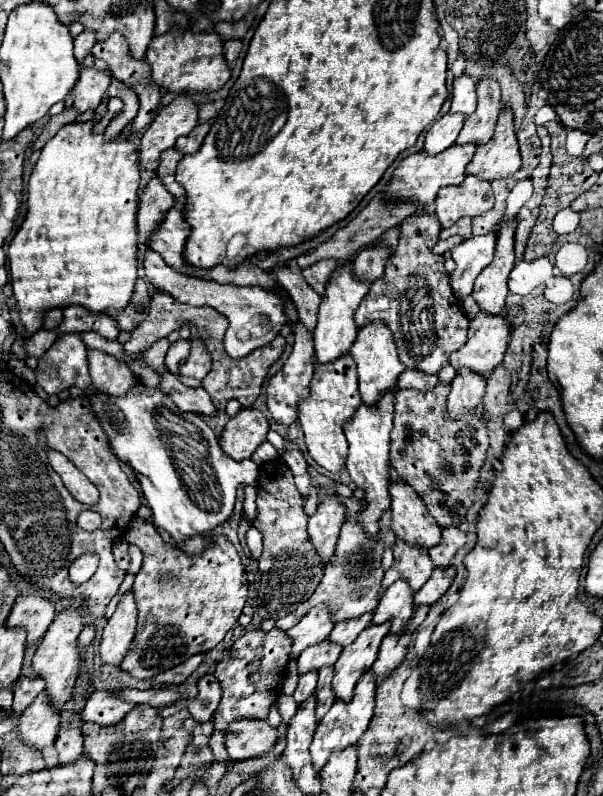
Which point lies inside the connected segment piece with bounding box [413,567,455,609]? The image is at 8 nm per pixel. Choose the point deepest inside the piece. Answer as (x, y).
(440, 581)

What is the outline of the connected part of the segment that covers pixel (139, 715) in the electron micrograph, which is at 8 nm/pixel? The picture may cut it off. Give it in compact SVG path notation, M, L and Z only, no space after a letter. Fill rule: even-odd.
M137 705L121 723L113 727L99 727L91 723L81 723L81 733L83 733L83 749L85 755L97 763L105 761L117 761L117 759L141 759L141 757L153 757L157 747L161 745L161 717L159 709L151 705Z

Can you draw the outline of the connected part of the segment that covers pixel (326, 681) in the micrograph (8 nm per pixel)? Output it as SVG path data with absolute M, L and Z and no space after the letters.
M323 667L319 671L319 681L317 681L317 691L315 691L315 697L317 697L315 715L317 715L317 719L321 719L335 703L335 695L331 691L331 677L333 677L333 667Z

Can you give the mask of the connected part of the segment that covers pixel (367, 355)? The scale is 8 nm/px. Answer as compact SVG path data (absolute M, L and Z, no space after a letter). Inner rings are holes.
M369 323L363 327L351 347L351 357L357 363L357 373L359 373L359 393L363 405L375 405L385 393L395 393L397 391L397 379L405 371L405 365L397 357L397 349L393 343L391 331L383 323Z

